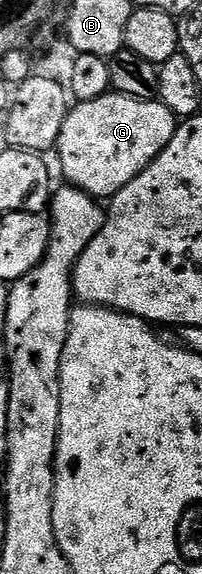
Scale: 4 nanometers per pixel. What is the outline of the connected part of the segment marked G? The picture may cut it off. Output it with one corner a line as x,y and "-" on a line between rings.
107,91
95,101
78,101
64,119
64,127
60,131
60,139
56,146
58,161
62,164
62,173
69,184
82,189
95,199
109,199
122,190
136,175
140,175
168,147
172,135
180,124
168,107
160,100
141,101
123,93

